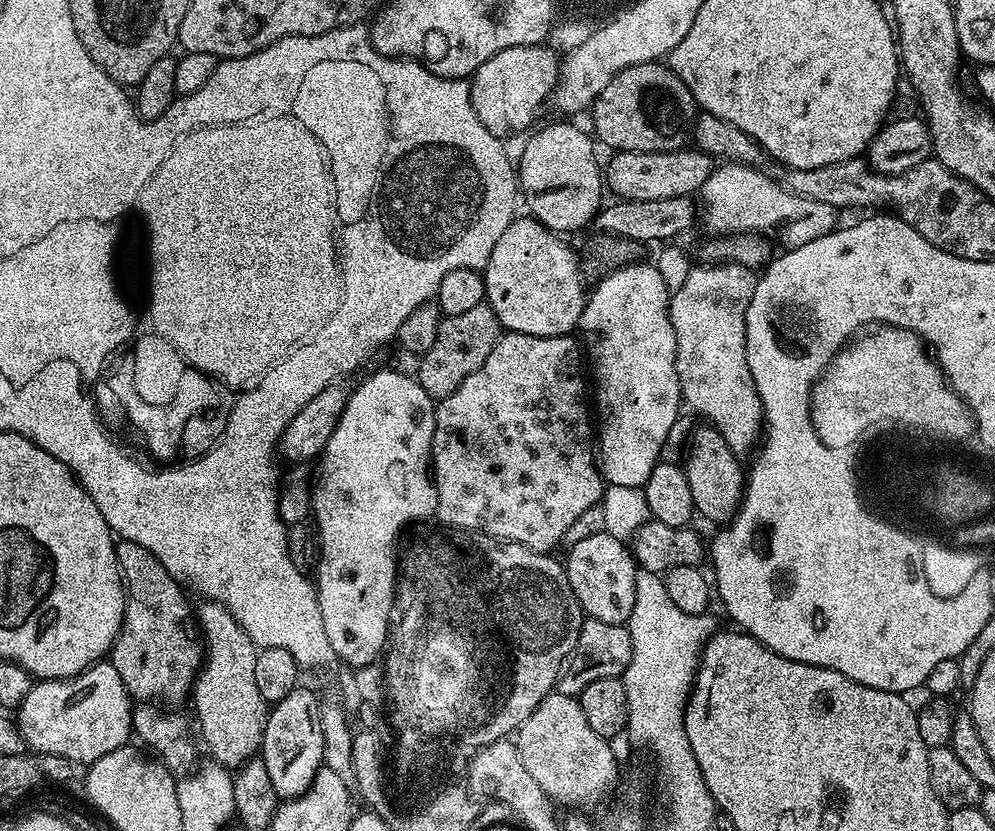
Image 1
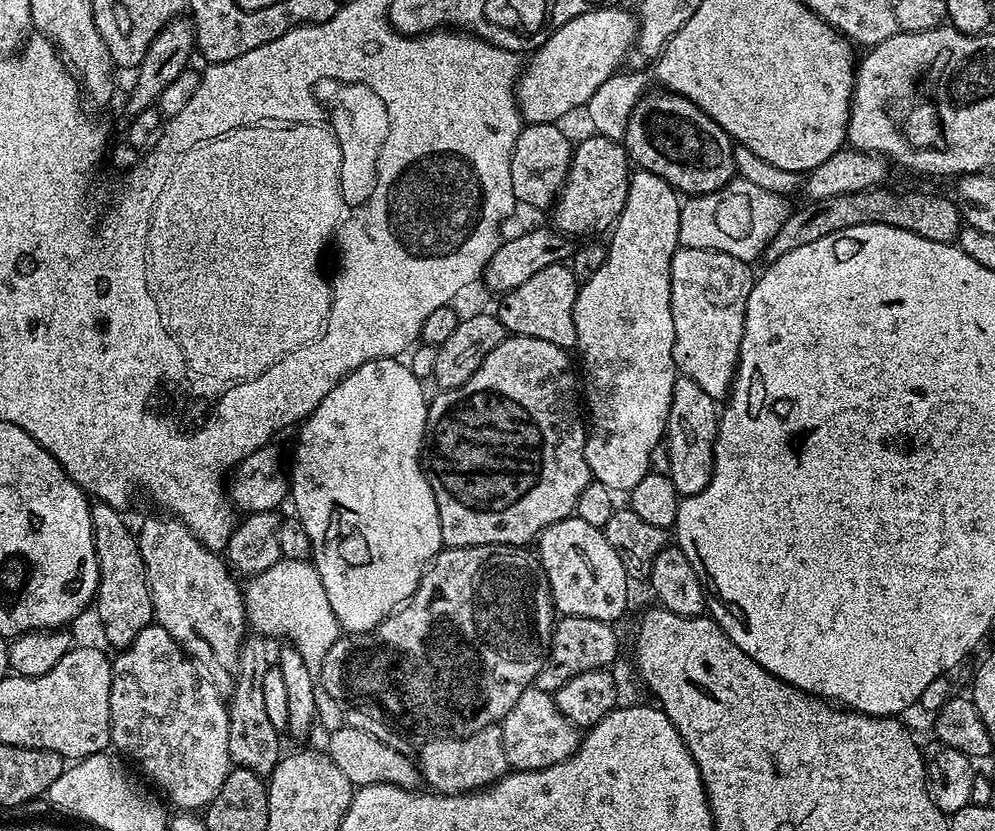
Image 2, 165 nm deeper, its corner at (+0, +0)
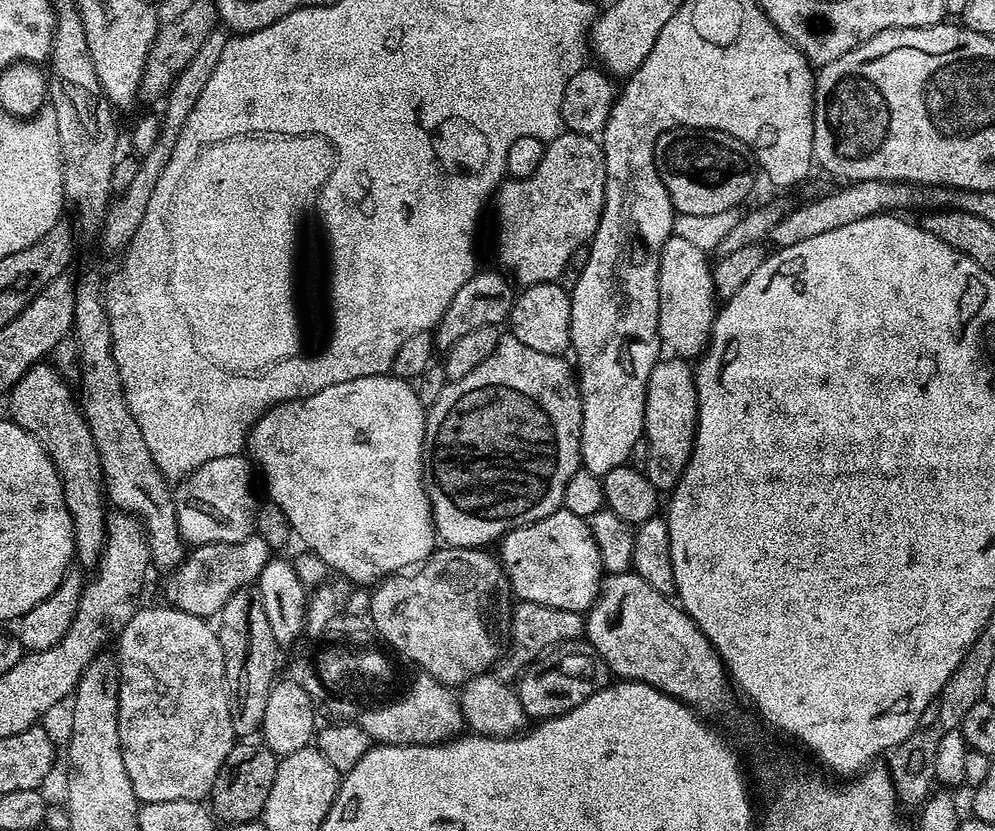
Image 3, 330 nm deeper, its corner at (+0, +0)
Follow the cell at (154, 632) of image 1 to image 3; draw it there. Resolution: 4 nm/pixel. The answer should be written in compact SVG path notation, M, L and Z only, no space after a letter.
M41 362L33 366L7 393L7 415L18 426L22 426L22 430L39 440L52 459L52 465L56 467L56 473L60 476L64 501L72 511L76 539L75 559L81 569L92 570L99 565L100 553L104 551L104 544L108 541L104 471L98 446L94 446L94 434L90 434L88 420L84 417L74 392L73 396L67 382L48 365L48 362Z

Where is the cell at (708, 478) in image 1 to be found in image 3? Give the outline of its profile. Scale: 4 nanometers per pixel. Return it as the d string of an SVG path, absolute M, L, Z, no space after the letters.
M661 358L650 370L646 406L644 407L644 434L649 444L645 478L661 494L671 493L688 465L692 446L696 442L696 373L693 365L684 358Z

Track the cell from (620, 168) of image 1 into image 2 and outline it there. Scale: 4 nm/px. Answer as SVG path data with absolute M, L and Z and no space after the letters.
M588 134L581 144L577 143L572 149L566 182L550 209L556 231L569 238L588 238L591 232L607 233L626 206L628 164L630 157L623 143L595 134Z

